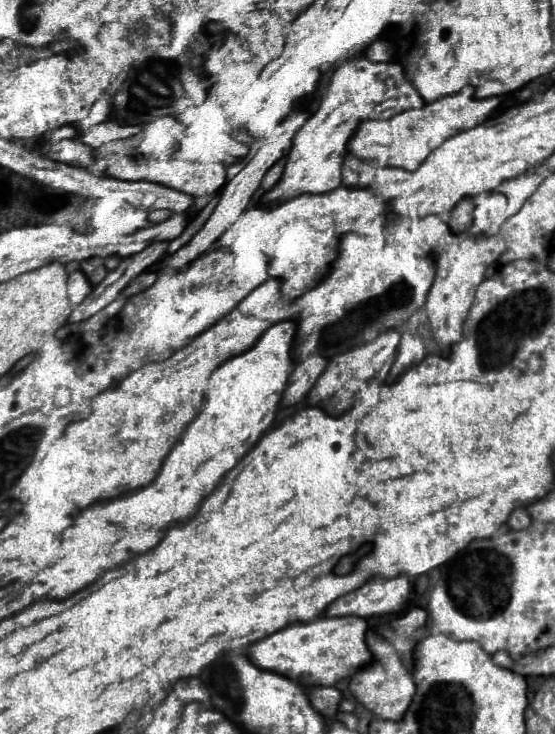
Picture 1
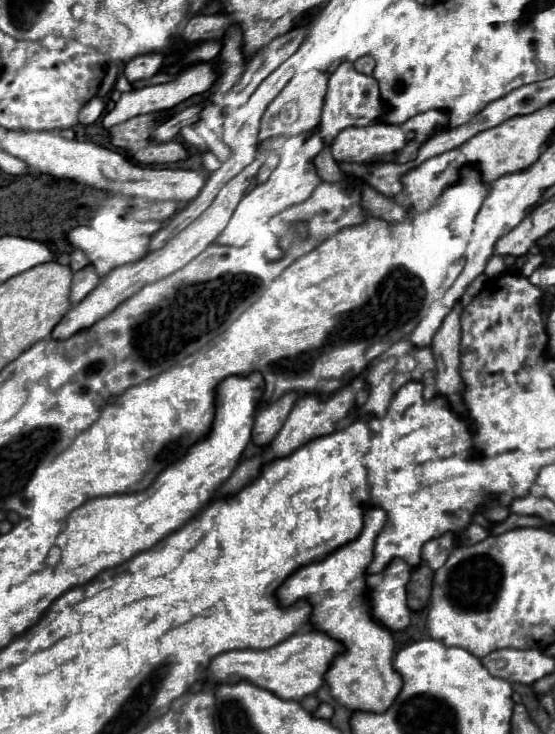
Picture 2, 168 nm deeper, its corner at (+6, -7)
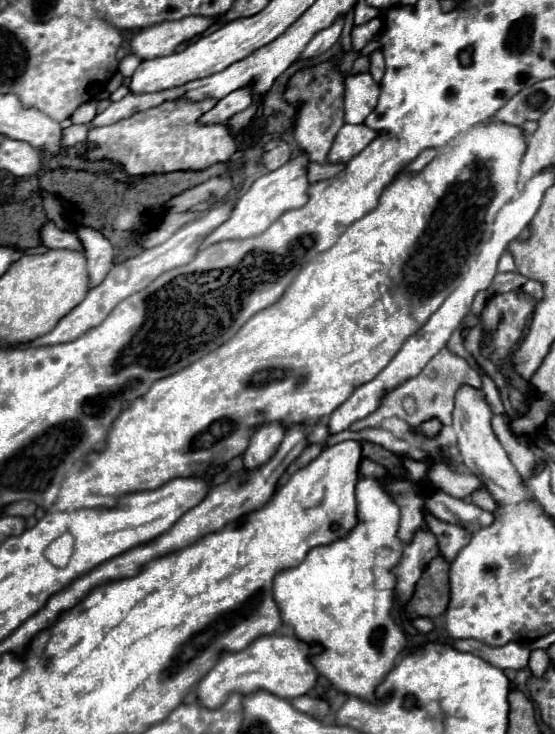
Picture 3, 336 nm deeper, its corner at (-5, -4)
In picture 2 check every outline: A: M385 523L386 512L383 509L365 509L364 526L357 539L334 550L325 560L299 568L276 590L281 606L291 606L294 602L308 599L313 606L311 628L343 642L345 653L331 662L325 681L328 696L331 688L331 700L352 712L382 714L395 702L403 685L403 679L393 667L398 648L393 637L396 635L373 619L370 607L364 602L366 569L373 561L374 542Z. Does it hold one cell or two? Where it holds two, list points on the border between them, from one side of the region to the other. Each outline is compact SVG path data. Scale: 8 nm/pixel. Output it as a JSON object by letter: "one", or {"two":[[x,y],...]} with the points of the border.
{"A":"one"}

